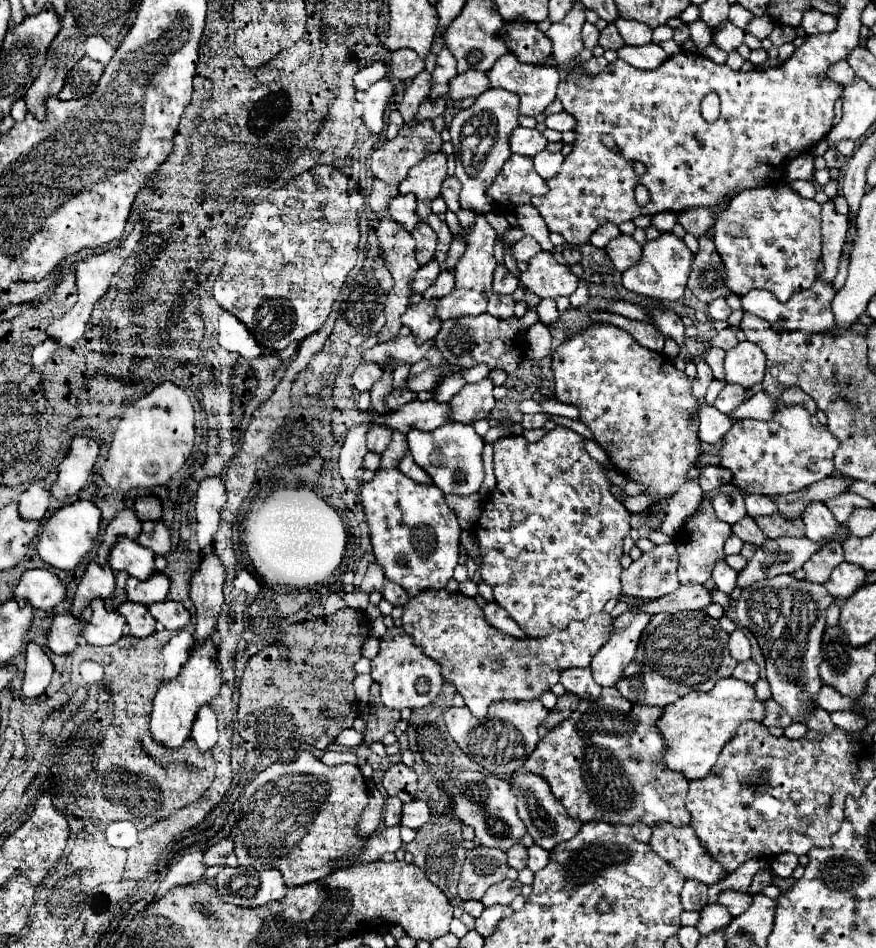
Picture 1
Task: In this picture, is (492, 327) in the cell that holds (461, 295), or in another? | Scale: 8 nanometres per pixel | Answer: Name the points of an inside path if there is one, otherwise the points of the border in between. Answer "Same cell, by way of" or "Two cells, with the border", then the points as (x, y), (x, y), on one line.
Two cells, with the border (441, 323), (444, 323), (445, 321), (451, 319), (461, 318), (464, 316), (479, 316), (480, 314), (487, 313)

